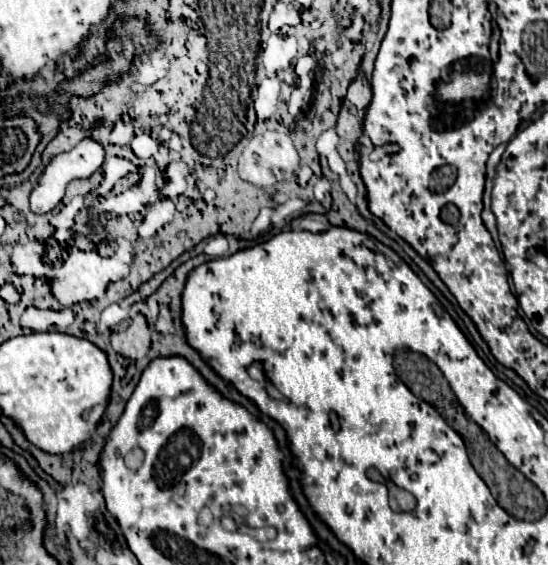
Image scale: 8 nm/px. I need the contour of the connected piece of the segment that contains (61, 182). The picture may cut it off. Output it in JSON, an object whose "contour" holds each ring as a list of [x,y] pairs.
{"contour":[[[57,155],[49,161],[41,177],[37,179],[29,199],[31,199],[31,211],[35,213],[47,213],[57,207],[57,203],[65,195],[65,187],[71,179],[83,179],[89,177],[93,171],[101,167],[103,161],[69,161],[67,155]]]}

